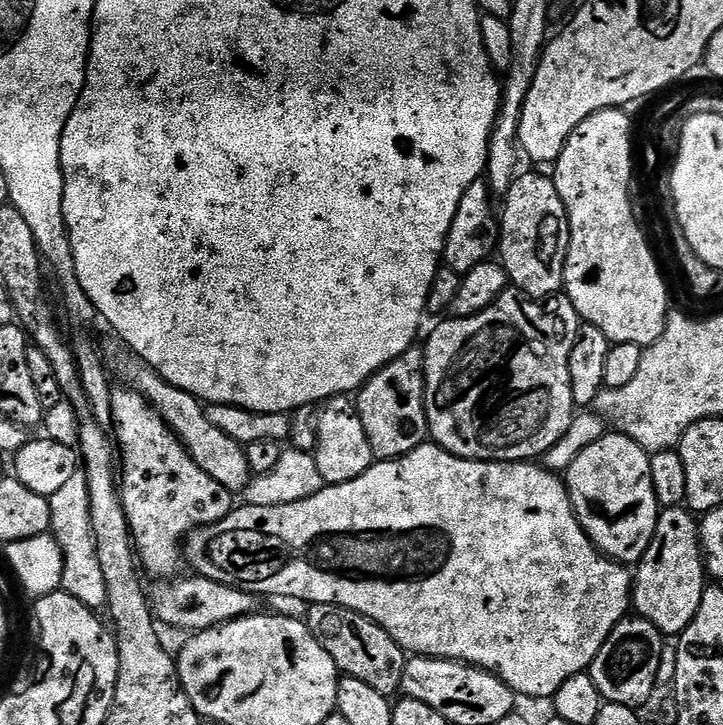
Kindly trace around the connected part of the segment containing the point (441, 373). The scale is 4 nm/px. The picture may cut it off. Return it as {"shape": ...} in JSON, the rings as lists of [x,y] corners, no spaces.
{"shape":[[[509,287],[495,302],[486,310],[482,310],[478,314],[474,314],[470,318],[444,318],[439,321],[440,324],[428,336],[428,341],[422,344],[424,350],[424,405],[426,406],[426,418],[428,419],[429,437],[440,447],[446,449],[450,454],[460,456],[464,460],[491,460],[493,462],[532,462],[537,458],[543,457],[546,450],[550,450],[550,446],[554,446],[554,442],[558,442],[558,438],[562,438],[562,434],[566,434],[566,430],[570,426],[574,415],[574,405],[572,403],[572,391],[570,390],[570,350],[574,350],[576,345],[576,335],[580,329],[582,321],[576,312],[576,307],[570,302],[567,294],[557,294],[549,296],[547,300],[532,300],[525,292],[519,292],[517,288]]]}

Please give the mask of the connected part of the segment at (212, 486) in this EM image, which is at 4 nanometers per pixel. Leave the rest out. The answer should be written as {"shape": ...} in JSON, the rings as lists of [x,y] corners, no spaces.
{"shape":[[[131,386],[123,387],[117,387],[112,393],[110,425],[118,445],[118,460],[122,465],[122,475],[118,480],[120,502],[124,505],[128,529],[132,532],[139,567],[147,575],[149,572],[156,576],[152,578],[176,578],[181,575],[180,558],[182,560],[182,545],[186,538],[197,528],[217,524],[222,518],[229,516],[234,507],[234,493],[226,490],[226,486],[218,486],[218,482],[214,482],[214,478],[210,478],[210,474],[206,474],[206,470],[202,470],[202,466],[198,466],[198,462],[190,458],[180,439],[172,433],[167,422],[156,413],[152,403],[141,392]]]}

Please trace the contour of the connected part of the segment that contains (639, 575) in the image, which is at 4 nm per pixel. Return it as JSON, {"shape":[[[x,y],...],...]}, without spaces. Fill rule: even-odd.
{"shape":[[[684,506],[663,509],[654,538],[634,568],[631,597],[635,615],[653,624],[665,637],[679,637],[694,622],[705,587],[706,569],[697,517]]]}

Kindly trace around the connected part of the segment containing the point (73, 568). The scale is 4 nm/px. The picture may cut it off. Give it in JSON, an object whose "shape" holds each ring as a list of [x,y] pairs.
{"shape":[[[77,474],[65,482],[58,494],[48,497],[50,506],[50,535],[58,542],[64,555],[62,582],[60,588],[69,592],[78,602],[87,608],[100,610],[107,605],[106,578],[102,575],[102,566],[98,563],[94,526],[90,522],[90,494],[88,483],[83,474]]]}

